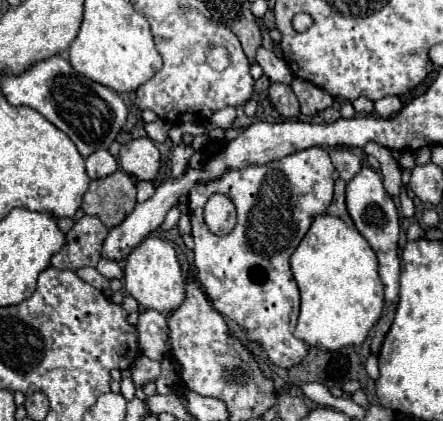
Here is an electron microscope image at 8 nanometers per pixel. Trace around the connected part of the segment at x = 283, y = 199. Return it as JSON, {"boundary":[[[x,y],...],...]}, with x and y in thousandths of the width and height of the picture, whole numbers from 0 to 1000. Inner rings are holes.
{"boundary":[[[700,349],[600,392],[510,401],[497,425],[442,435],[429,454],[424,511],[442,577],[438,629],[456,686],[483,734],[533,762],[555,786],[555,800],[578,810],[605,853],[637,876],[668,872],[695,843],[695,819],[659,791],[659,734],[673,677],[650,615],[709,515],[740,496],[754,449],[749,411],[745,368],[727,349]],[[483,458],[510,463],[533,492],[537,534],[519,558],[483,558],[460,530],[460,487]]]}

